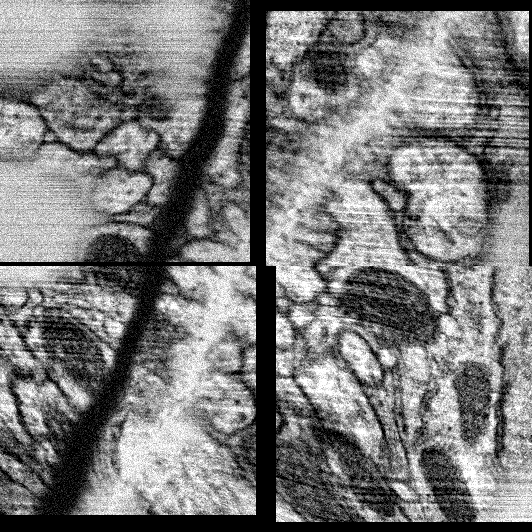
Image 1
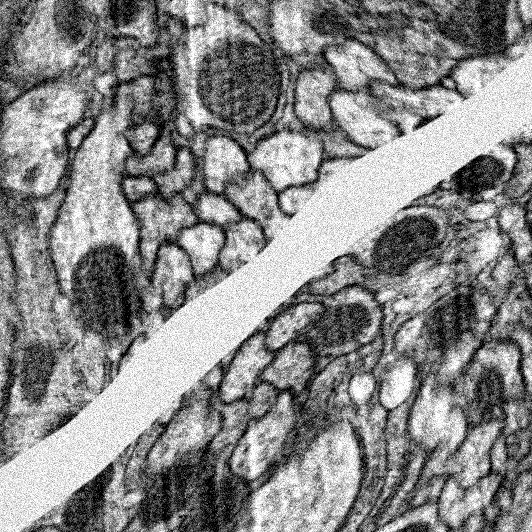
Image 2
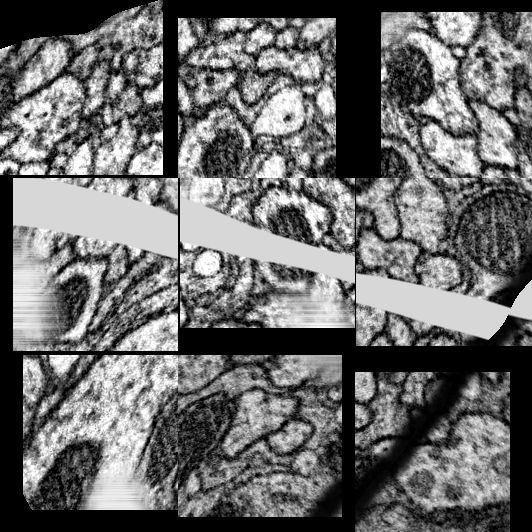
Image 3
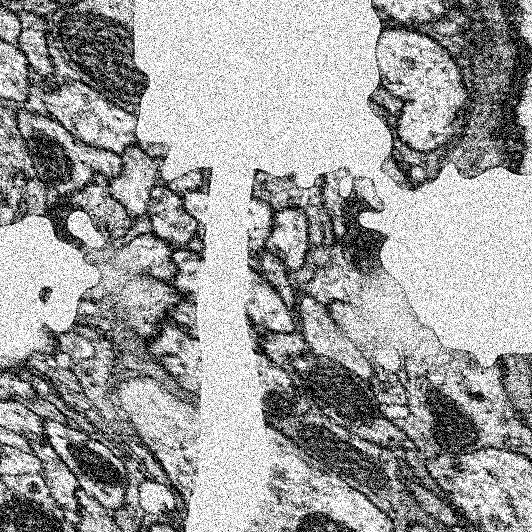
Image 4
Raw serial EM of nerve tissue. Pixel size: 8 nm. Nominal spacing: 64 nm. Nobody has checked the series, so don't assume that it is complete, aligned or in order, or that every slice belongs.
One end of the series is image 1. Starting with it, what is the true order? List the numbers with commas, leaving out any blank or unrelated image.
1, 2, 3, 4

